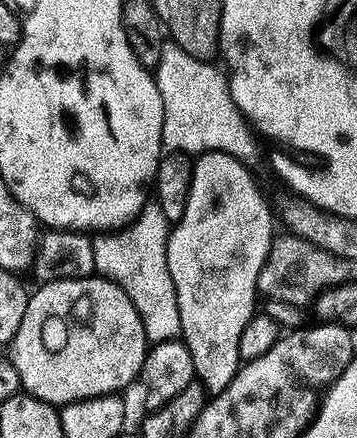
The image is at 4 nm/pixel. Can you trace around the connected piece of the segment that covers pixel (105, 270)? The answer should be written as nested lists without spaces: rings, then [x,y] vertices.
[[[147,202],[125,227],[101,230],[92,237],[94,273],[118,284],[131,298],[135,310],[139,310],[139,318],[143,318],[143,330],[150,345],[176,340],[181,335],[179,298],[175,298],[175,282],[171,282],[171,270],[167,270],[170,231],[171,222],[160,206]]]

